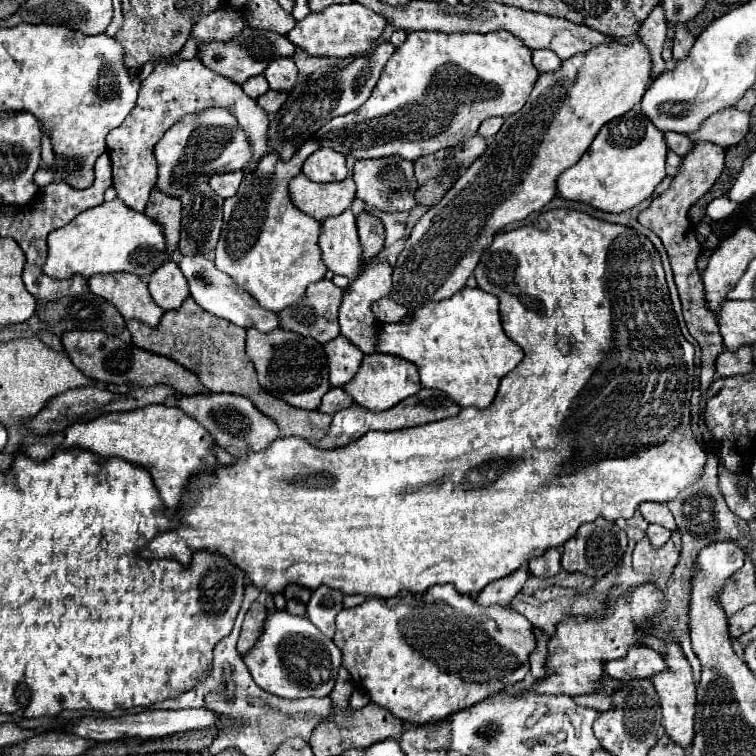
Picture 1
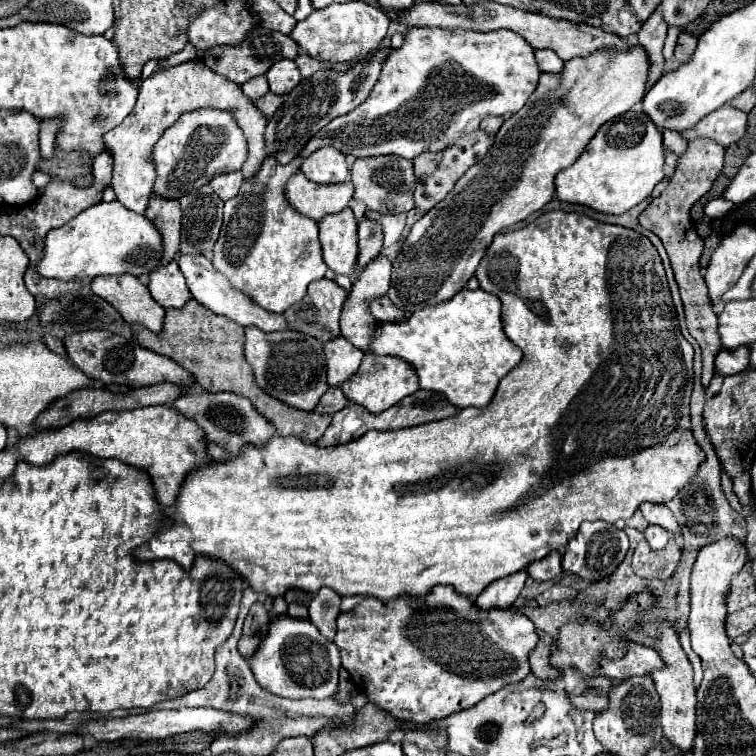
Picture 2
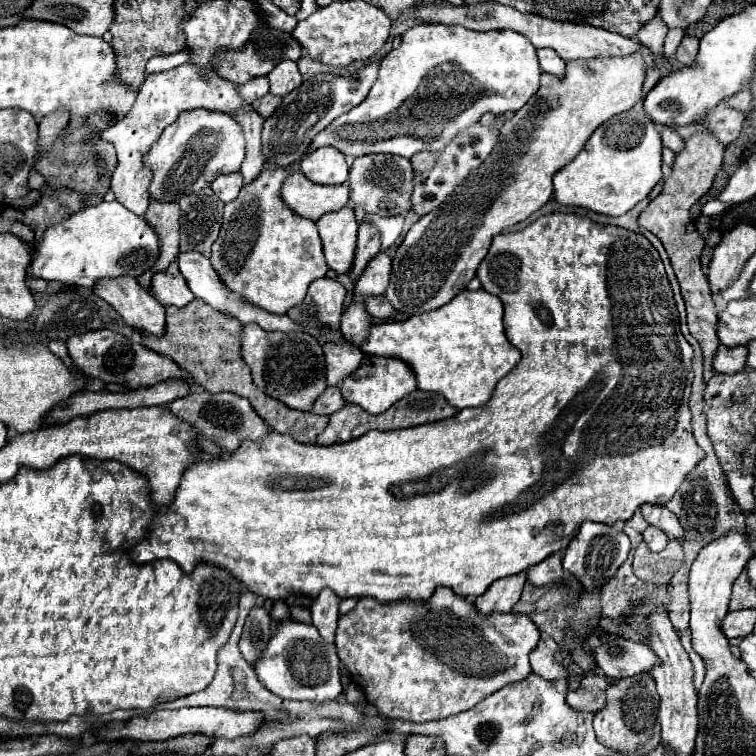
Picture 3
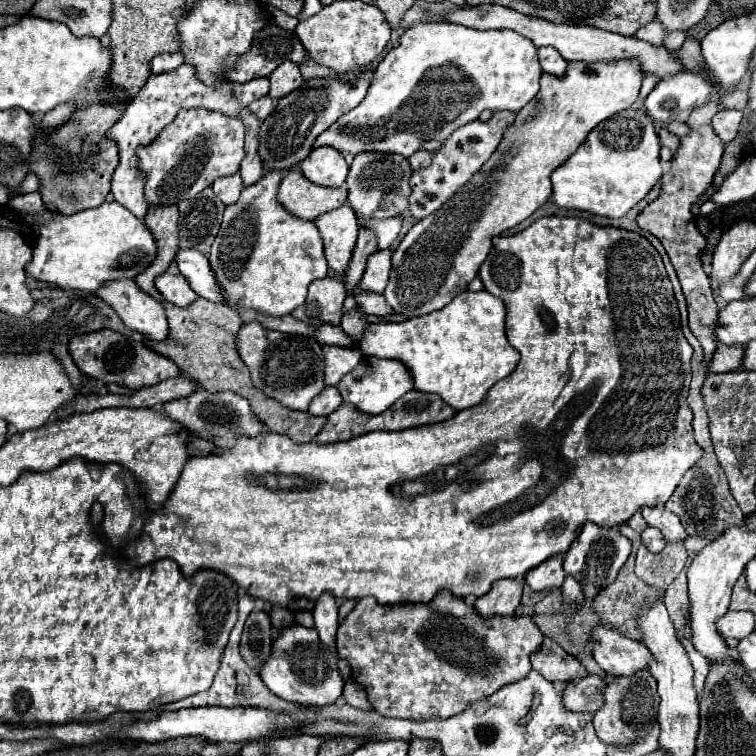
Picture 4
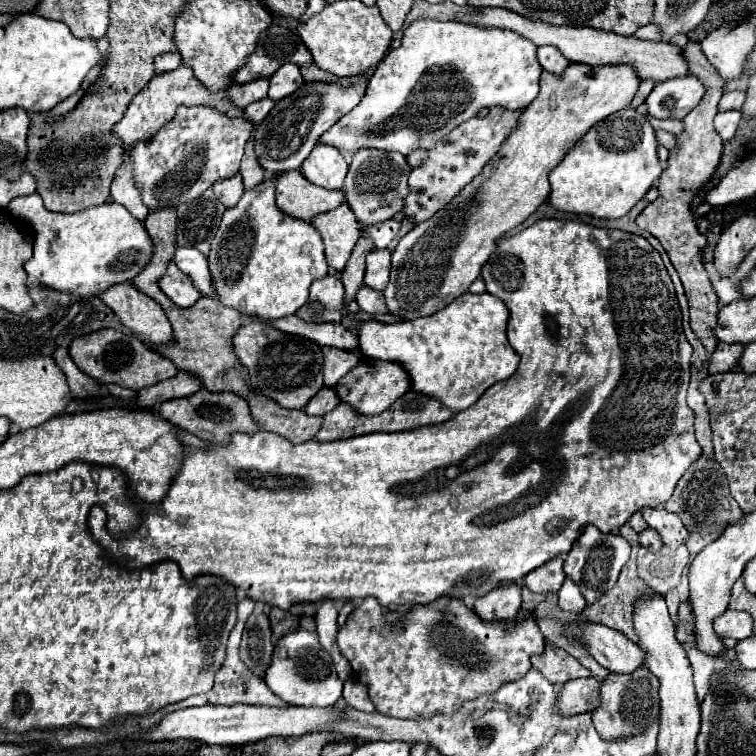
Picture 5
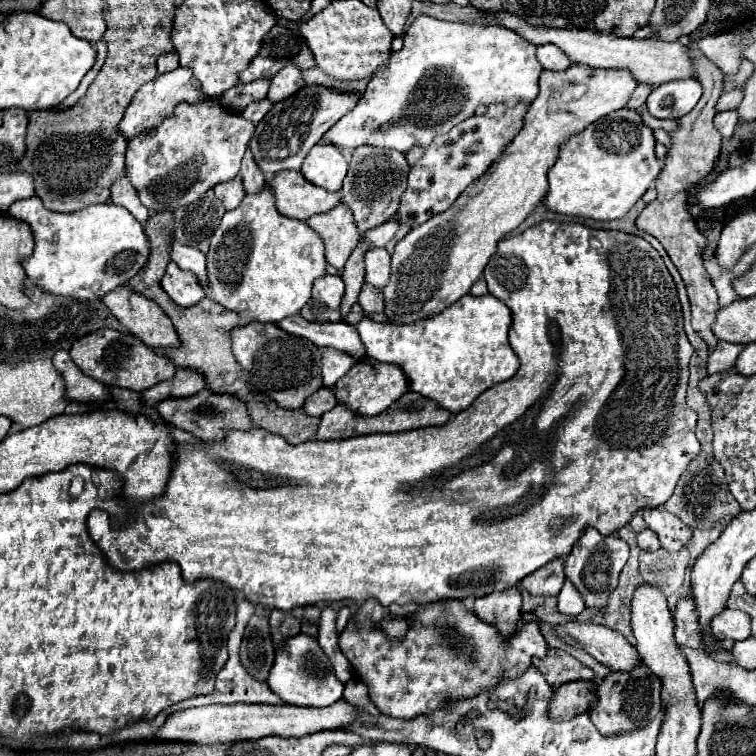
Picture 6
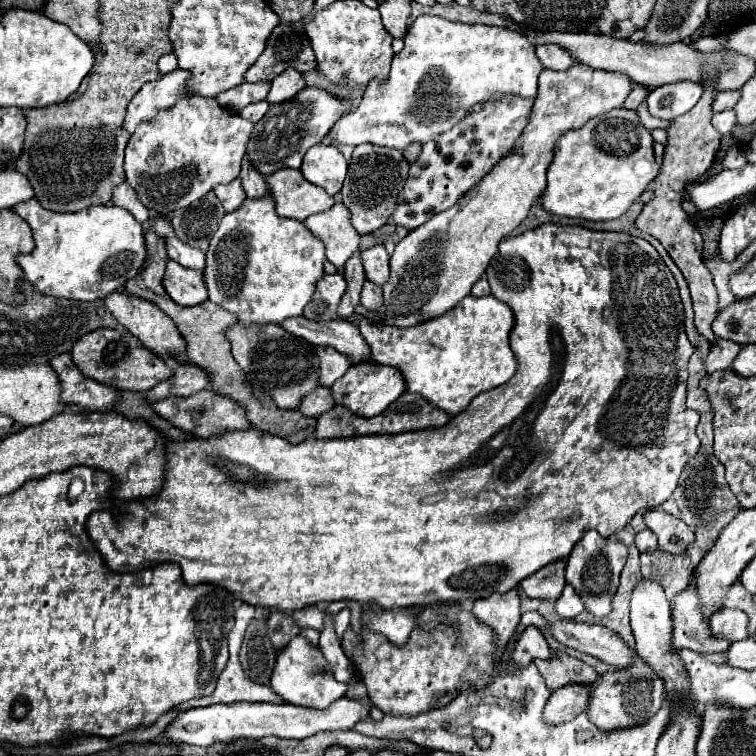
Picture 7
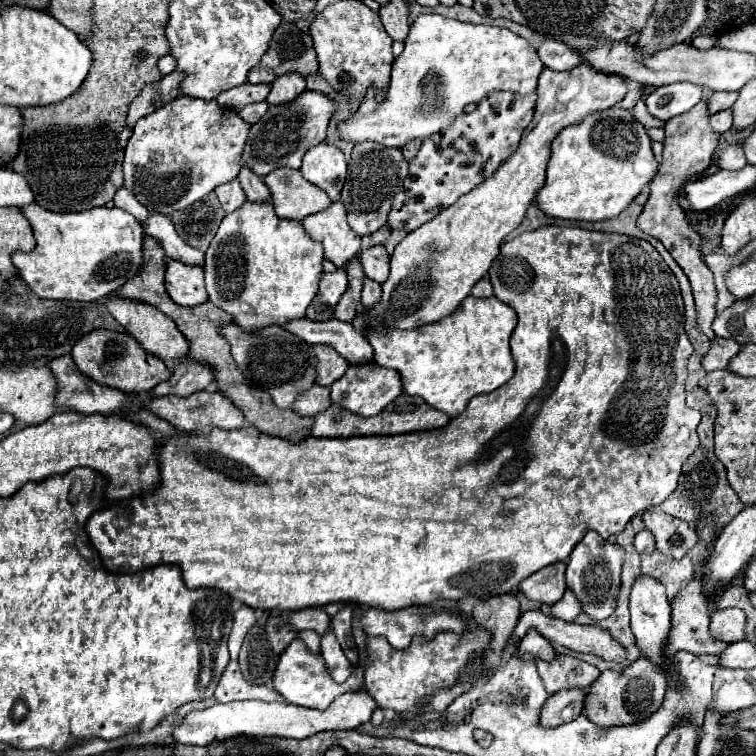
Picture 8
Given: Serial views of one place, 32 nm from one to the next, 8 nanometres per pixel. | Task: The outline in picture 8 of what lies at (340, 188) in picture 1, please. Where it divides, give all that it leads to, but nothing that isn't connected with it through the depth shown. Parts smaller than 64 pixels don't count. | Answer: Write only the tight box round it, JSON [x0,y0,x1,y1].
[264,168,332,222]

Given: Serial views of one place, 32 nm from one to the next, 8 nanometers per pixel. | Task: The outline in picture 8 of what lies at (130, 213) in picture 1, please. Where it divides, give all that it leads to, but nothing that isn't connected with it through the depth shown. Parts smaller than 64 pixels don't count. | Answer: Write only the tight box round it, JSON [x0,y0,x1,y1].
[12,202,144,302]

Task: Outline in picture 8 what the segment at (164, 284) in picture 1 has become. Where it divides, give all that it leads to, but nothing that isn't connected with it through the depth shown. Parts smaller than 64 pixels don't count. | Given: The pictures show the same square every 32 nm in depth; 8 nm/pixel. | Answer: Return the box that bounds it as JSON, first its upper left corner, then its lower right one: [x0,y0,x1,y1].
[166,260,208,306]

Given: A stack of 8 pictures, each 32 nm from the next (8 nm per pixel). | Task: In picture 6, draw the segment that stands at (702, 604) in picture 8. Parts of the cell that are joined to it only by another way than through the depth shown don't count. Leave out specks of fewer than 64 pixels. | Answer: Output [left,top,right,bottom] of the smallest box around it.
[674,596,702,648]

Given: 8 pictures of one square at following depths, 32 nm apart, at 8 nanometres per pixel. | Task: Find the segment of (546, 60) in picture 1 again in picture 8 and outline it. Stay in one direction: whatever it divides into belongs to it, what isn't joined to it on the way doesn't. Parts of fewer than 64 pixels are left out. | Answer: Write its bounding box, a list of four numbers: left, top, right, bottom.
[538,42,582,70]

